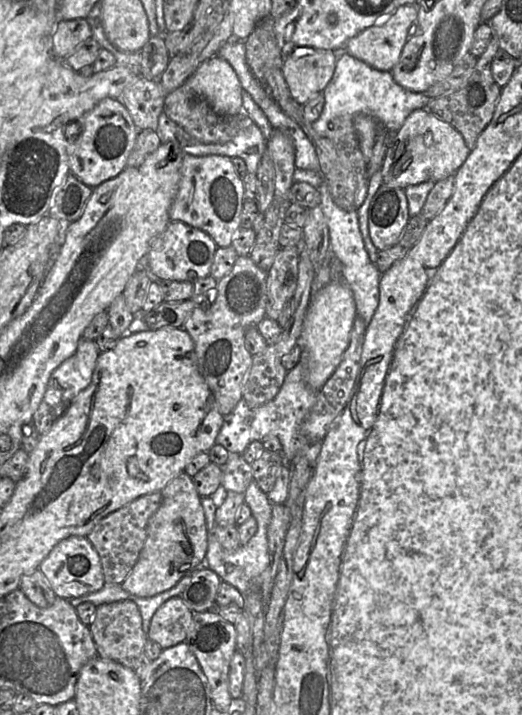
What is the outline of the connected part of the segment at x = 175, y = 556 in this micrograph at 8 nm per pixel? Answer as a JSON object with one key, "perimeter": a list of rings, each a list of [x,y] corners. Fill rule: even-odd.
{"perimeter":[[[184,471],[161,490],[161,504],[147,525],[144,546],[121,587],[141,598],[155,596],[172,588],[181,578],[204,566],[208,547],[208,530],[192,477]]]}

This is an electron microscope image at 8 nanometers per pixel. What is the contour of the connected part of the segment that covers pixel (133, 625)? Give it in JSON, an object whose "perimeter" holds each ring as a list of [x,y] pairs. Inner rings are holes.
{"perimeter":[[[131,600],[116,601],[96,606],[95,614],[88,625],[97,656],[134,668],[139,655],[144,652],[147,640],[142,629],[142,619],[137,605]]]}

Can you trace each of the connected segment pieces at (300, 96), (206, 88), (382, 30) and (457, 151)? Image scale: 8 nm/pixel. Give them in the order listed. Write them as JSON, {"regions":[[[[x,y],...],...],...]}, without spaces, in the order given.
{"regions":[[[[297,48],[285,59],[282,72],[291,97],[300,105],[322,93],[336,68],[332,50]]],[[[215,55],[204,61],[185,81],[219,115],[233,116],[242,110],[243,88],[233,67]]],[[[416,4],[400,6],[394,13],[380,23],[350,38],[344,48],[352,56],[377,70],[391,71],[400,59],[403,47],[412,34],[417,17],[418,6]]],[[[427,108],[414,110],[400,130],[388,139],[388,147],[380,169],[383,183],[405,189],[422,182],[438,182],[455,176],[470,151],[462,135],[452,125]]]]}

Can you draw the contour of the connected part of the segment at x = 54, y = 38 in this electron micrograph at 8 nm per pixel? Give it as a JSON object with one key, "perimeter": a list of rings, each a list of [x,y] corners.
{"perimeter":[[[84,18],[73,20],[58,20],[51,36],[51,51],[58,58],[66,58],[76,47],[92,37],[91,27]]]}

